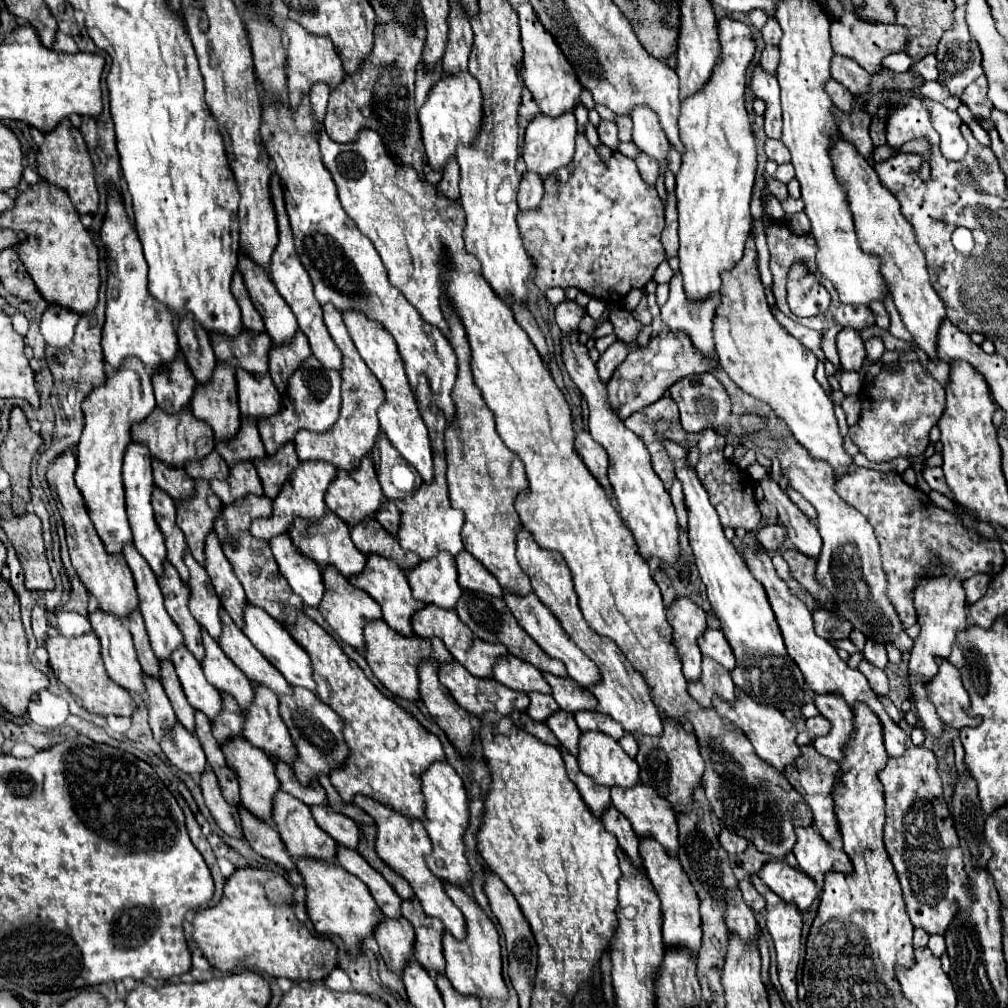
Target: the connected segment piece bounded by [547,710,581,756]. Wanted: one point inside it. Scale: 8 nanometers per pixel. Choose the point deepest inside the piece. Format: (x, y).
(562, 725)

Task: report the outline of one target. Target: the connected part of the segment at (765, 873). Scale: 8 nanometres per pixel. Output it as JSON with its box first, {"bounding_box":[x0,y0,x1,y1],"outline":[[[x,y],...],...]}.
{"bounding_box":[759,862,817,912],"outline":[[[767,862],[759,870],[759,878],[785,902],[791,902],[805,912],[817,898],[815,882],[811,882],[801,870],[791,868],[783,862]]]}

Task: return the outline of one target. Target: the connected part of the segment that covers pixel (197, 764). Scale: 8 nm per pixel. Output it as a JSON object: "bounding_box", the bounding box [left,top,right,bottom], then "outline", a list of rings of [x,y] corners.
{"bounding_box":[161,724,207,778],"outline":[[[179,724],[175,726],[173,734],[169,734],[161,742],[161,748],[169,762],[185,774],[199,778],[207,768],[207,758],[203,754],[203,748],[199,746],[199,740],[195,738],[195,734],[187,734],[187,730],[183,730],[183,726]]]}

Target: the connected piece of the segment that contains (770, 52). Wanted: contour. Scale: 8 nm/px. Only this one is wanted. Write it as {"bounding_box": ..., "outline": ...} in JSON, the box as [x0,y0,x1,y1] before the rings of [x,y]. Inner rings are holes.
{"bounding_box":[761,46,779,74],"outline":[[[765,46],[763,52],[761,52],[761,66],[763,66],[767,72],[775,74],[777,64],[779,64],[779,48],[777,48],[777,46]]]}

